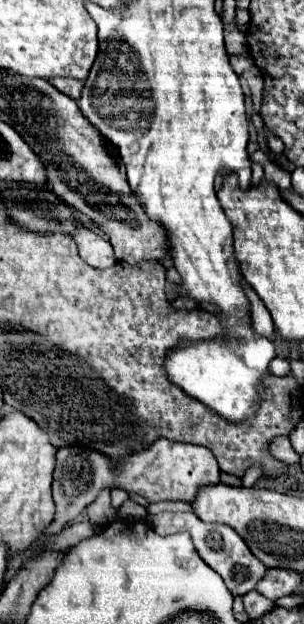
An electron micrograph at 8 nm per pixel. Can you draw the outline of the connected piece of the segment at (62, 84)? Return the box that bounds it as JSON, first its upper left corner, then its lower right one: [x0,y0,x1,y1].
[49,79,83,101]

